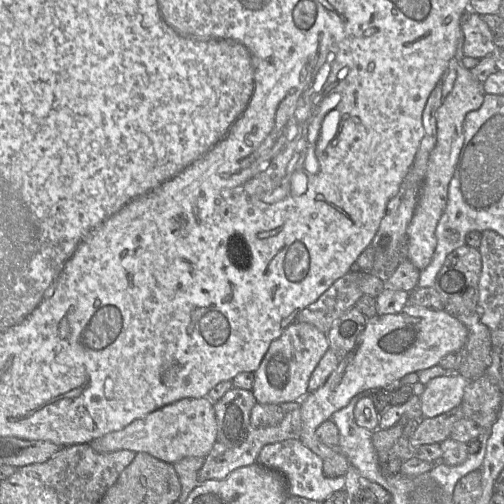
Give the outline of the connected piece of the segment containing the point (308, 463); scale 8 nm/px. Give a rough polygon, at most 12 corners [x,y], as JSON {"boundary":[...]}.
{"boundary":[[299,439],[265,445],[256,463],[283,474],[289,496],[323,503],[345,489]]}

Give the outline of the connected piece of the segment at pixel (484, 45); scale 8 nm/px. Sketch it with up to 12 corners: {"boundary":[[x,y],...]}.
{"boundary":[[468,10],[461,30],[464,56],[480,60],[497,49],[481,15]]}

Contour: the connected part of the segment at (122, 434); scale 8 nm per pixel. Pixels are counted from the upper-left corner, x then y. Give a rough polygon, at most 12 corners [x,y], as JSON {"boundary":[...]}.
{"boundary":[[183,398],[89,445],[166,463],[206,458],[214,404]]}

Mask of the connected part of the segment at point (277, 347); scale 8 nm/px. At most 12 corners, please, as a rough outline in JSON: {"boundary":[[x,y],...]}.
{"boundary":[[294,321],[254,372],[258,403],[300,402],[329,349]]}

